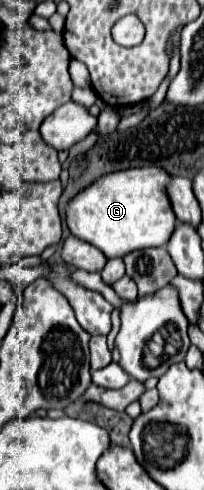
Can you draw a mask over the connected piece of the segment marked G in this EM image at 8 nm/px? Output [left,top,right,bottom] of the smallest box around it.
[67,166,175,258]

